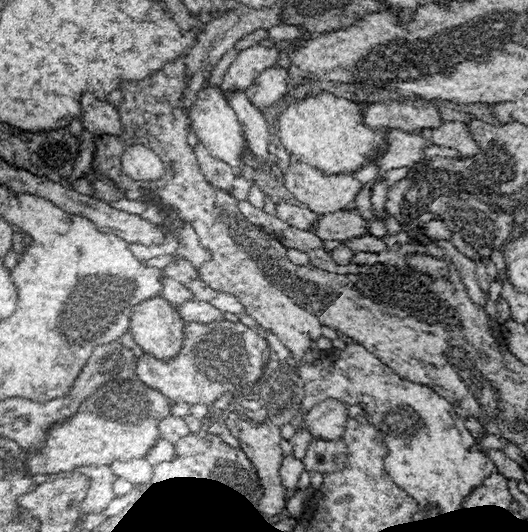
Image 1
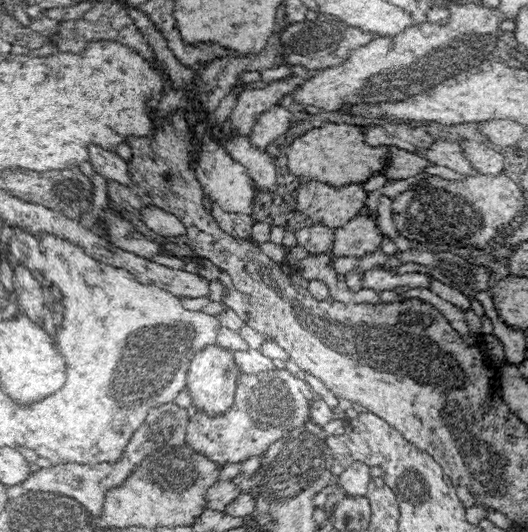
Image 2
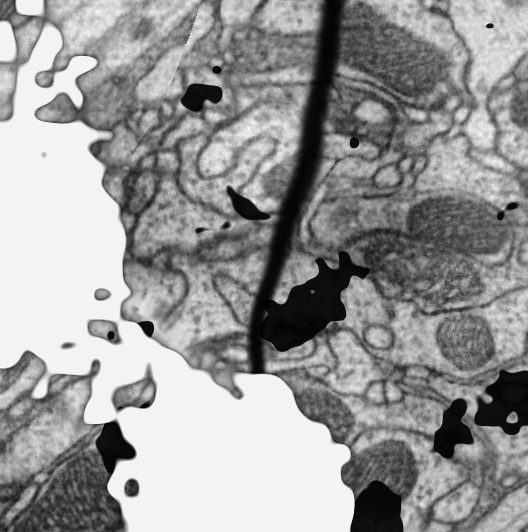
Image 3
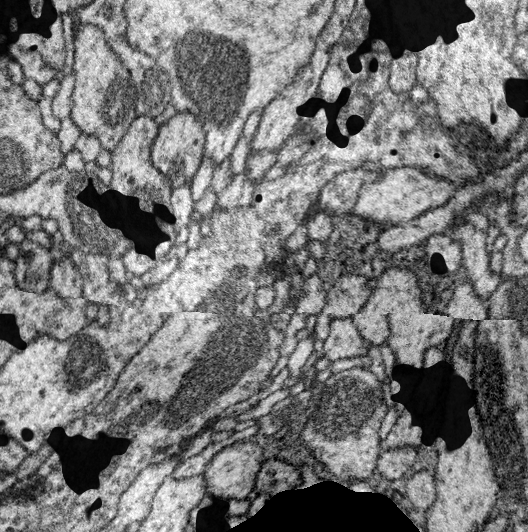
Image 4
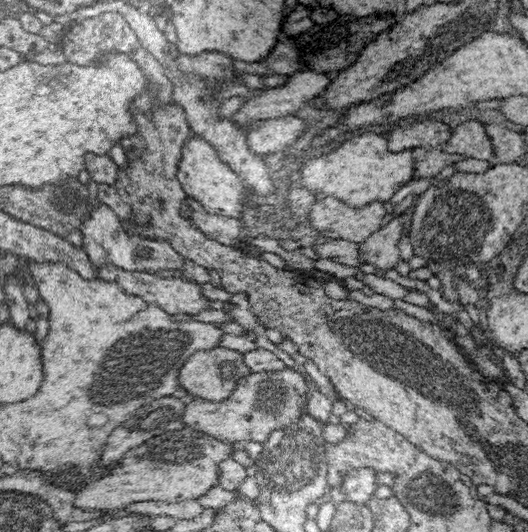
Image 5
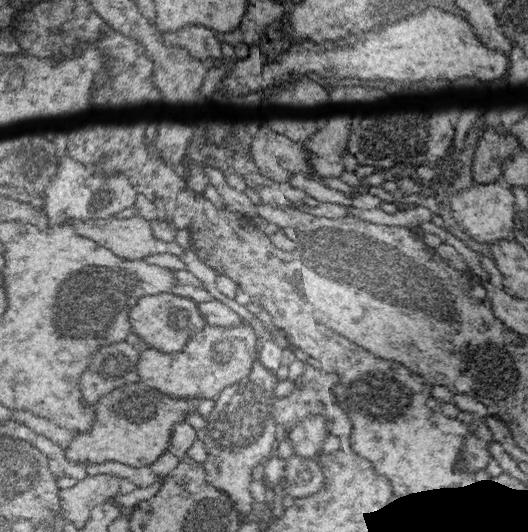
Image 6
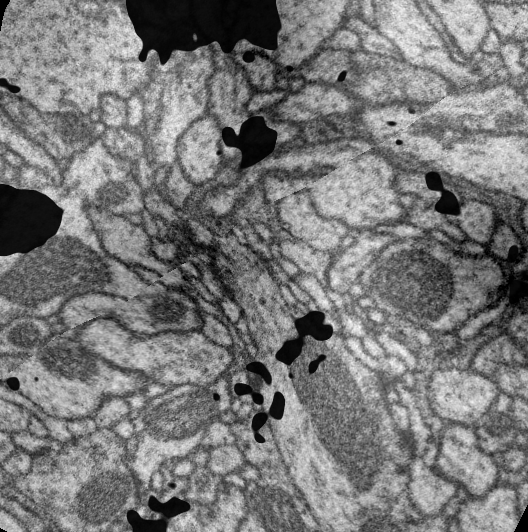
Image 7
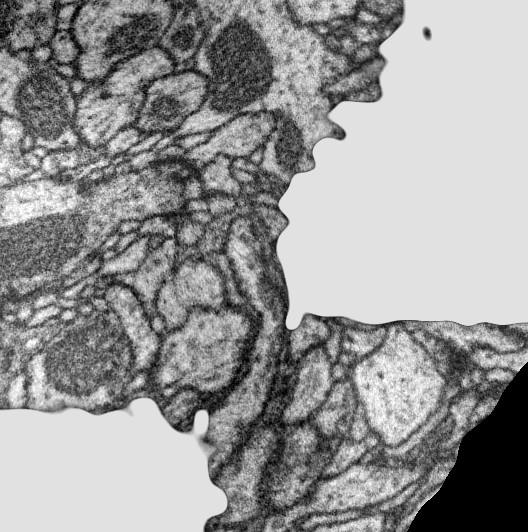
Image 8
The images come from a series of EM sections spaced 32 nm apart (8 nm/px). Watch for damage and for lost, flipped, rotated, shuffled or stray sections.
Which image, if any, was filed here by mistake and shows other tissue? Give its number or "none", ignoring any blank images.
3

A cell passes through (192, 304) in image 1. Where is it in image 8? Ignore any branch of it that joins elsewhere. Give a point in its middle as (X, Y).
(128, 136)

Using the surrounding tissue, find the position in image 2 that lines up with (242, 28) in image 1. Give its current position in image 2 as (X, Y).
(232, 74)

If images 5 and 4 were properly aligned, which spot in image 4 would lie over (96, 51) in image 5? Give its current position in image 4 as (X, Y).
(524, 73)

